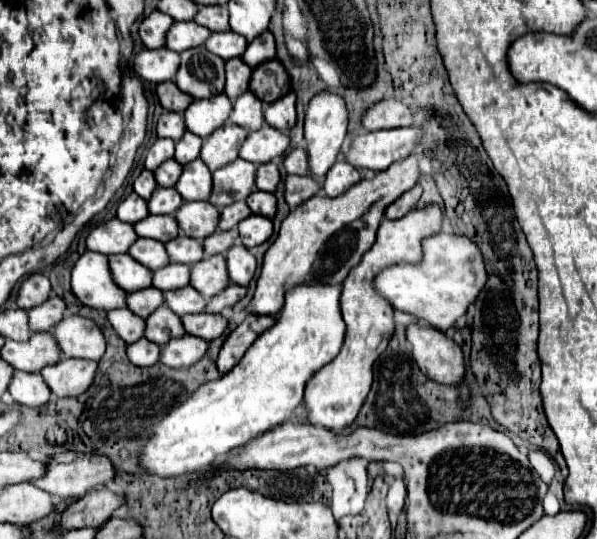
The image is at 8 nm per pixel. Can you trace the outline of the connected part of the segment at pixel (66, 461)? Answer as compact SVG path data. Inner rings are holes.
M61 452L61 454L53 454L45 460L47 464L47 472L41 478L33 478L29 480L29 484L37 486L39 490L45 490L53 496L61 496L61 498L81 498L85 496L89 490L93 490L97 484L105 484L109 480L113 480L113 464L105 458L105 456L97 456L97 454L83 454L83 452Z

